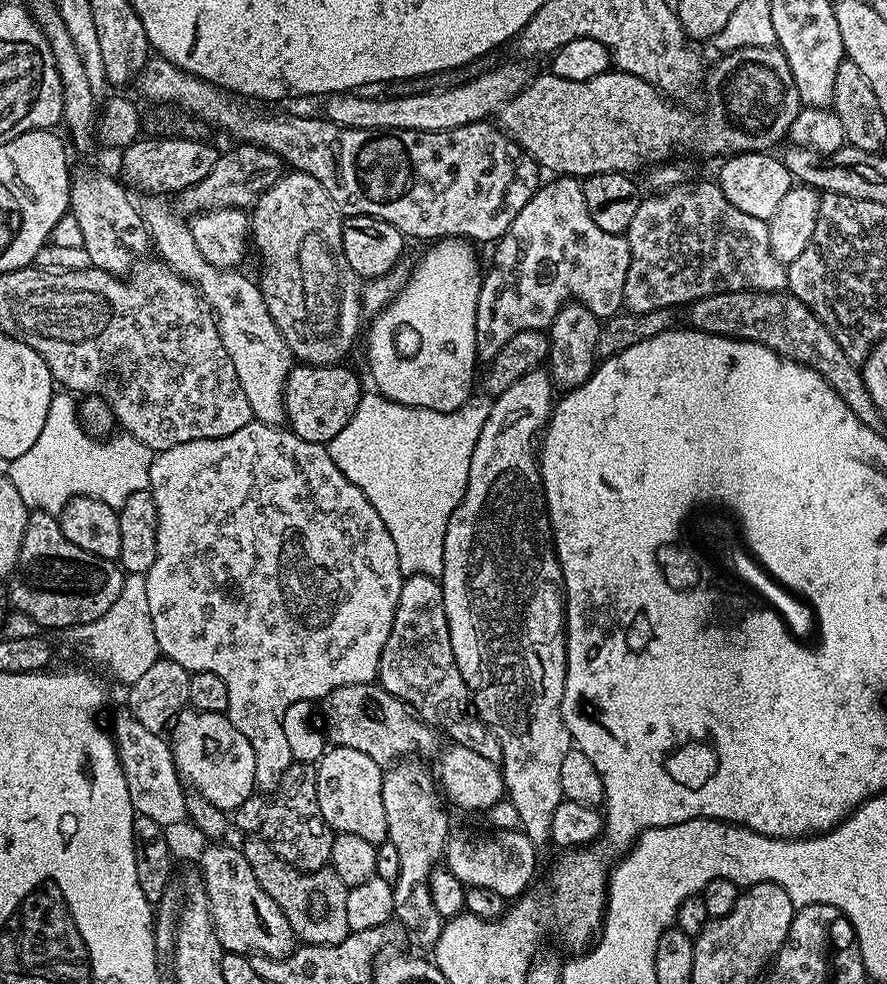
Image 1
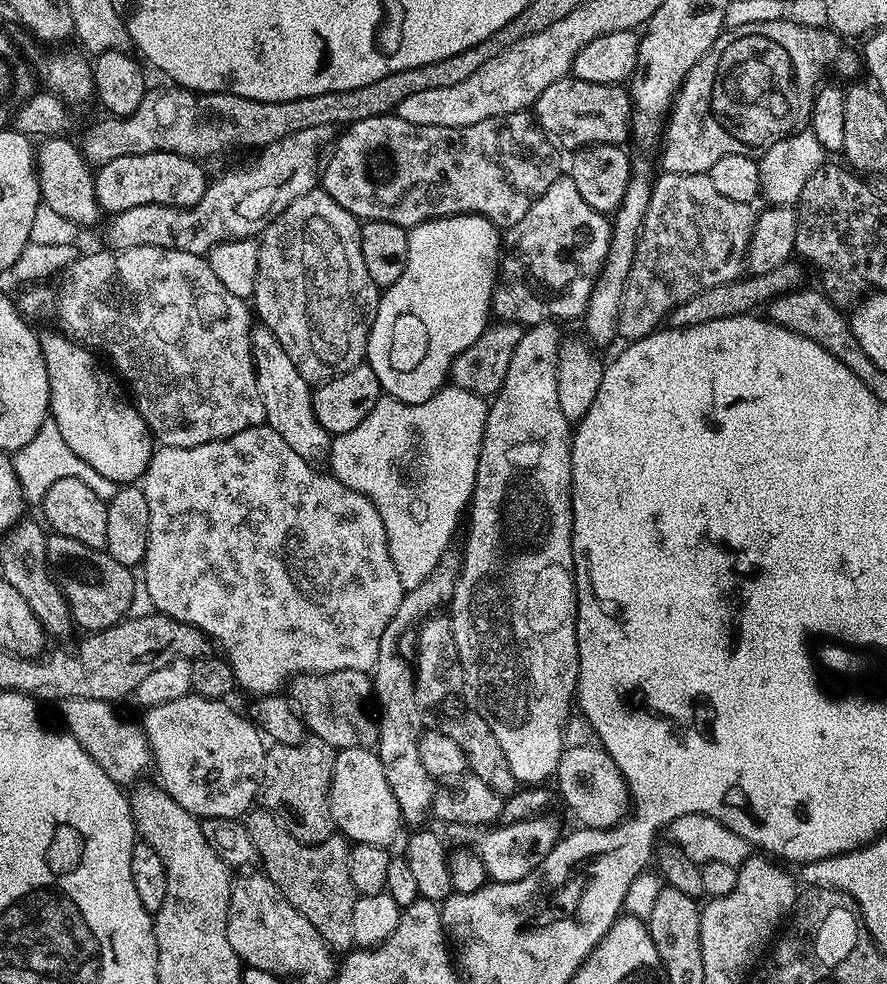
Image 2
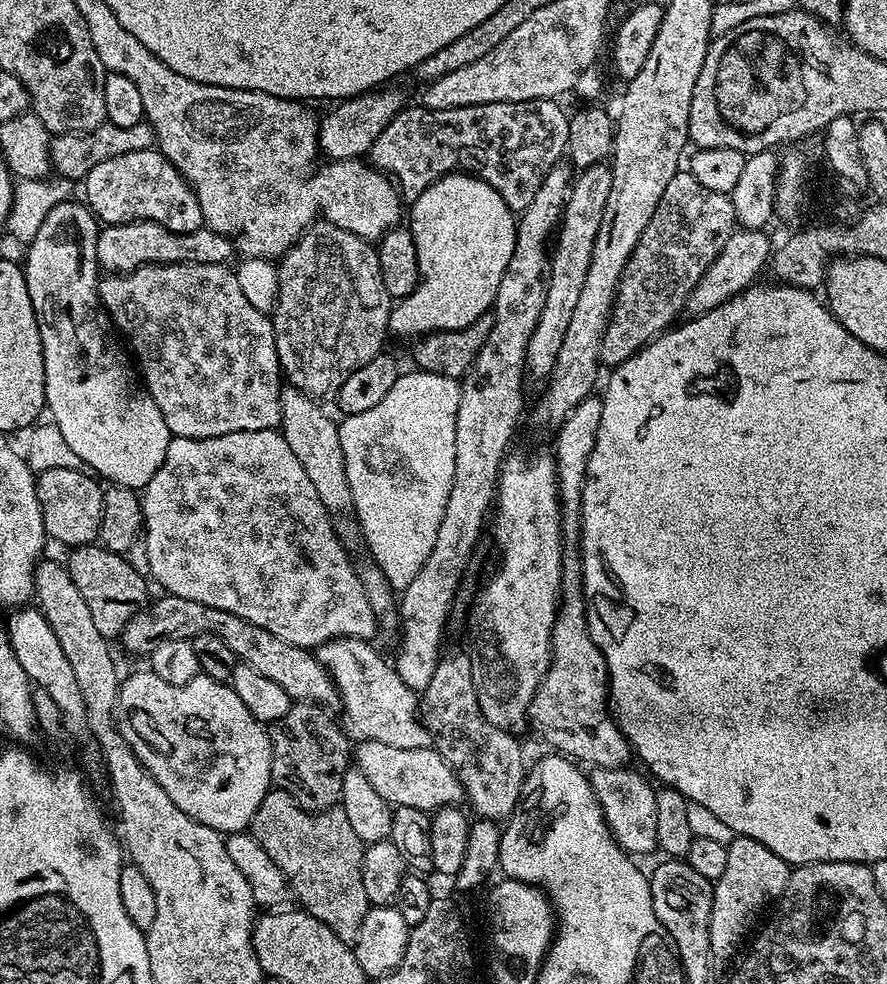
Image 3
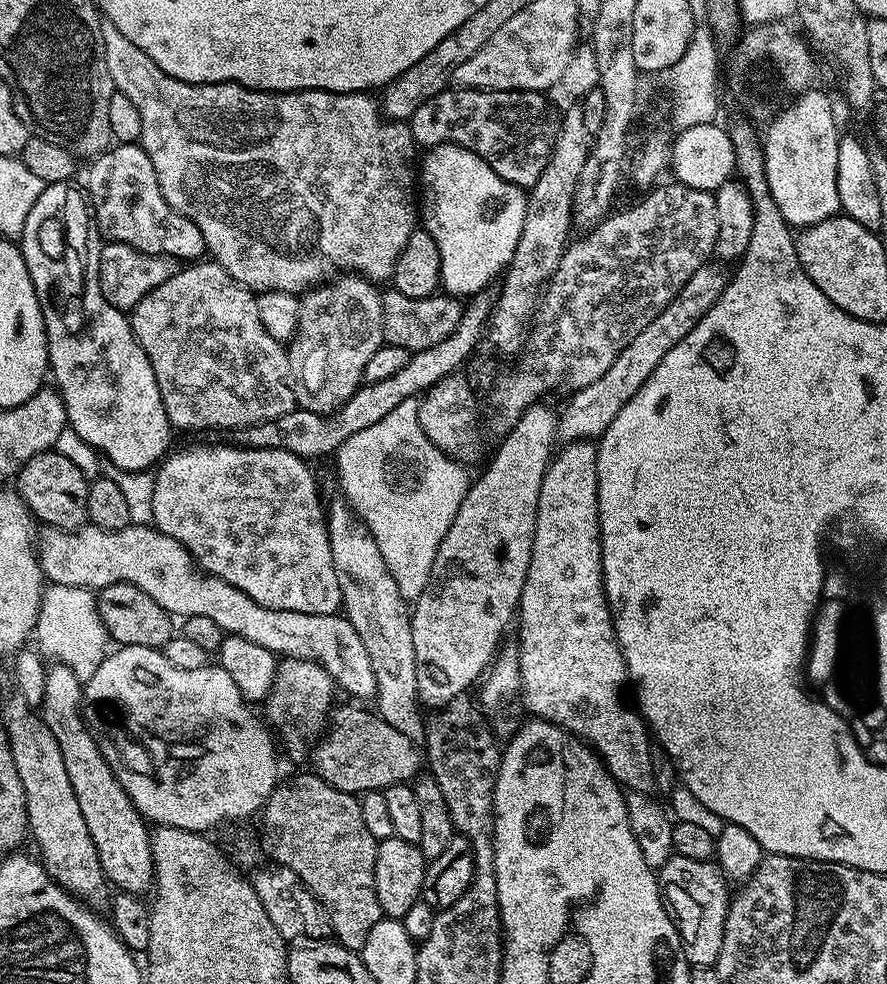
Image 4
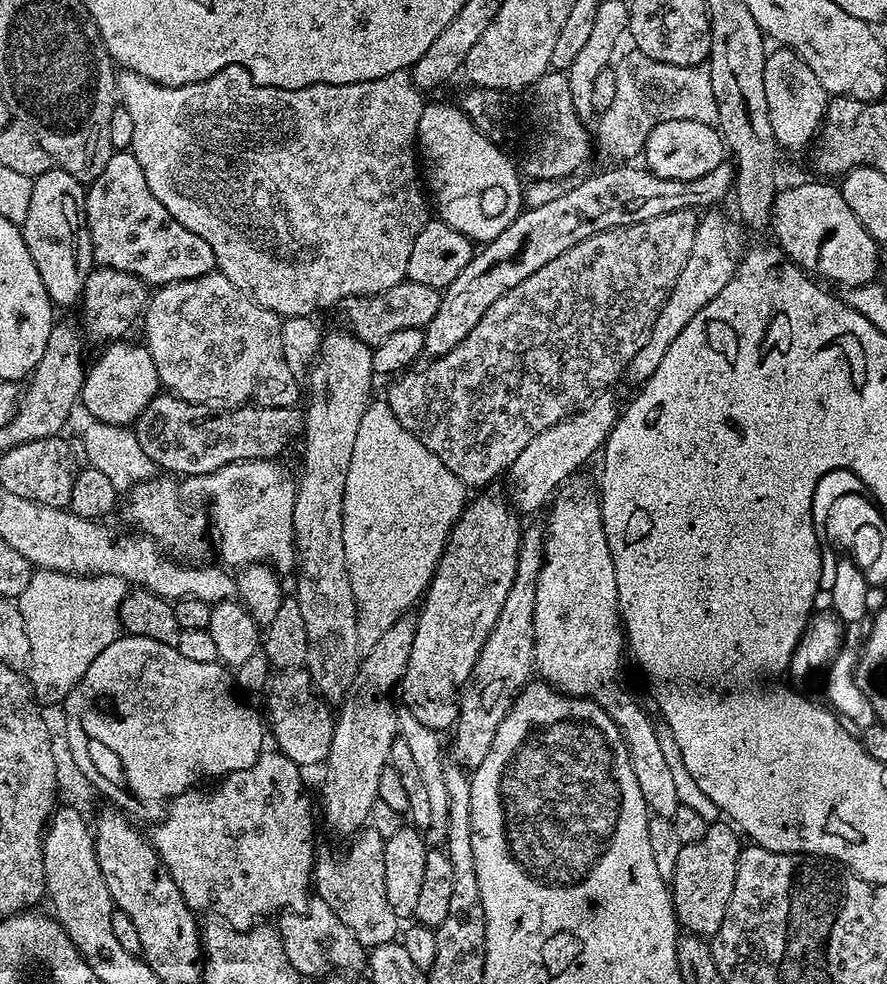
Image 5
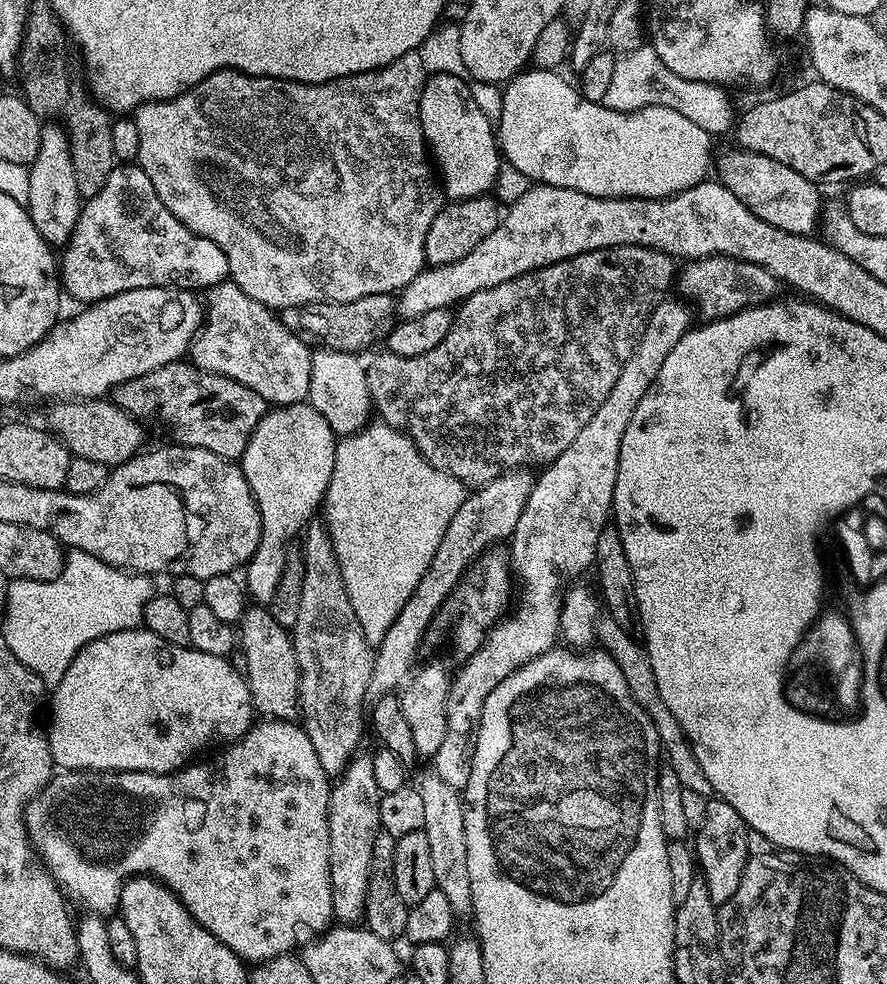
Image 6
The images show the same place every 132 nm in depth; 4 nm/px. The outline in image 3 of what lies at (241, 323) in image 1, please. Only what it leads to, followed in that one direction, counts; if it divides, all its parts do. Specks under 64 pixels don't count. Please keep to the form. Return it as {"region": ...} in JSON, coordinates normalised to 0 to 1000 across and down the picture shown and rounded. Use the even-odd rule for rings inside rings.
{"region":[[[321,393],[318,400],[318,425],[315,438],[322,445],[322,453],[331,457],[331,465],[340,470],[340,478],[349,485],[363,514],[375,522],[397,516],[395,490],[390,486],[390,470],[386,465],[386,449],[381,445],[381,431],[364,419],[362,412],[331,393]]]}

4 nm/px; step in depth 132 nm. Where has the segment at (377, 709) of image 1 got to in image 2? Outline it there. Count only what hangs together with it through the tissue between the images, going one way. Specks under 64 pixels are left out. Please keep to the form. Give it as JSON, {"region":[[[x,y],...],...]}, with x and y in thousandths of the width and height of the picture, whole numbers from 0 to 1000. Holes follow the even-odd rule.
{"region":[[[377,681],[375,683],[344,683],[342,687],[331,687],[327,692],[327,706],[334,721],[343,731],[344,741],[355,751],[368,754],[377,761],[418,760],[423,761],[428,750],[428,738],[423,727],[415,725],[415,711],[421,710],[419,688],[408,681]]]}

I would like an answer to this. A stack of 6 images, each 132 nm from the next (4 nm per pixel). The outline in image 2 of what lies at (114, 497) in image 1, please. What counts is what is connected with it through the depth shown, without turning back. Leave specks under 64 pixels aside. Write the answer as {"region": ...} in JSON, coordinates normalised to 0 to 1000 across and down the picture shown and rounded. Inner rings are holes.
{"region":[[[57,425],[47,429],[42,443],[29,449],[29,453],[25,453],[21,459],[12,464],[12,470],[25,502],[33,513],[44,513],[52,498],[56,498],[56,494],[65,490],[65,486],[88,486],[88,490],[97,490],[97,494],[101,494],[101,498],[106,498],[106,502],[110,502],[110,506],[118,510],[130,502],[133,495],[124,486],[115,486],[115,482],[110,482],[106,474],[97,474],[97,470],[92,470],[92,465],[88,465],[88,461],[83,461],[83,457],[74,453],[74,449],[70,449],[70,437],[65,437]]]}

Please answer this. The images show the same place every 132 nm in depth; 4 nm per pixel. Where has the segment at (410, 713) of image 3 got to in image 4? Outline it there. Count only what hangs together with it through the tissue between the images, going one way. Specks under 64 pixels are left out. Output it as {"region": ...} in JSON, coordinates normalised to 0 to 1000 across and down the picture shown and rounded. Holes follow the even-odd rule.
{"region":[[[150,530],[138,539],[115,539],[96,535],[85,541],[72,541],[69,537],[46,536],[43,541],[43,564],[45,577],[50,580],[51,590],[69,593],[76,598],[97,598],[112,600],[130,593],[150,593],[160,600],[160,604],[169,604],[183,620],[187,620],[195,628],[222,626],[228,624],[246,636],[250,636],[254,644],[272,646],[282,652],[291,652],[291,657],[300,657],[300,661],[311,664],[312,668],[330,667],[337,671],[353,671],[372,689],[379,693],[379,698],[386,704],[393,703],[402,707],[402,712],[418,712],[424,706],[424,690],[422,677],[417,677],[417,665],[413,665],[413,657],[399,636],[395,636],[392,627],[387,624],[373,626],[372,624],[340,624],[331,620],[309,620],[300,616],[291,616],[284,608],[273,604],[264,596],[245,585],[237,585],[225,580],[215,563],[207,558],[205,553],[183,543],[175,535],[166,532]]]}

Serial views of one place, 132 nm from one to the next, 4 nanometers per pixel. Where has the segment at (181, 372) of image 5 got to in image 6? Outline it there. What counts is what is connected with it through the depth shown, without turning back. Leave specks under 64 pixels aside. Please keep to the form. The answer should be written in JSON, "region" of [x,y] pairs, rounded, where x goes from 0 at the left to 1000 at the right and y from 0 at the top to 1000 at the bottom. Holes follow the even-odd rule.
{"region":[[[259,283],[233,294],[229,332],[214,355],[215,369],[240,382],[266,386],[284,394],[303,412],[342,411],[348,405],[353,359],[348,351],[322,335],[313,323],[302,325],[304,314],[286,307]]]}

